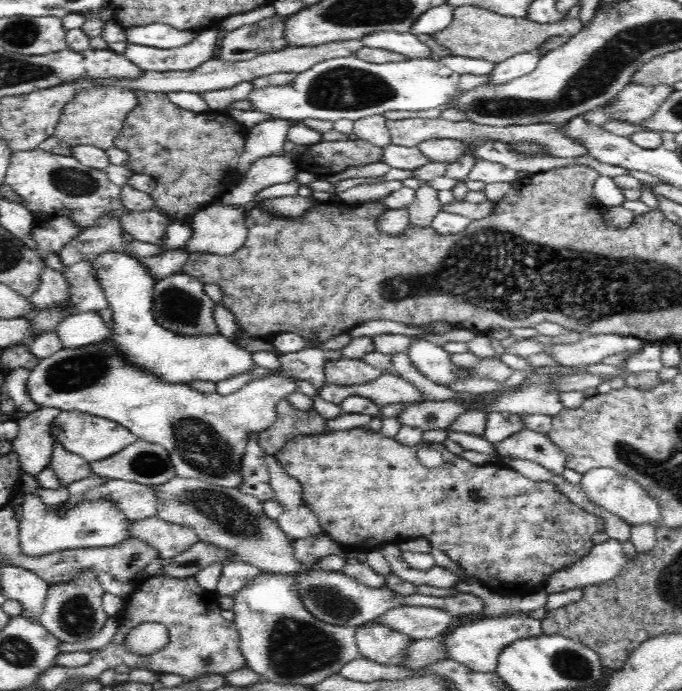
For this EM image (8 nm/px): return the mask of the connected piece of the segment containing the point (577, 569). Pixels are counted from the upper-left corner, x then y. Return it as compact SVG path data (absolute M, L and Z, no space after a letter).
M608 538L606 542L595 544L582 560L552 572L543 589L548 594L555 594L608 582L616 578L624 566L626 555L622 551L622 544L614 538Z

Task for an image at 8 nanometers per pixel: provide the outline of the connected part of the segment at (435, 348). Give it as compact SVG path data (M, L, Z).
M418 339L410 343L407 355L413 365L436 384L448 386L448 383L460 379L455 365L451 362L449 352L434 341Z

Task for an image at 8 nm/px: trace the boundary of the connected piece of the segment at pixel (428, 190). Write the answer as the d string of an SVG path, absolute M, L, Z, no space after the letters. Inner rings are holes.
M424 184L415 192L414 200L407 206L410 221L408 227L430 227L434 216L442 211L438 191Z

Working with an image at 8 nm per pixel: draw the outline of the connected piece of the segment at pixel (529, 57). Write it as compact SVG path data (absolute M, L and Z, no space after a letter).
M538 47L537 49L517 54L512 58L503 60L499 63L494 63L494 68L491 71L490 84L504 84L509 80L524 76L532 72L539 64L542 56L546 56L546 49Z

